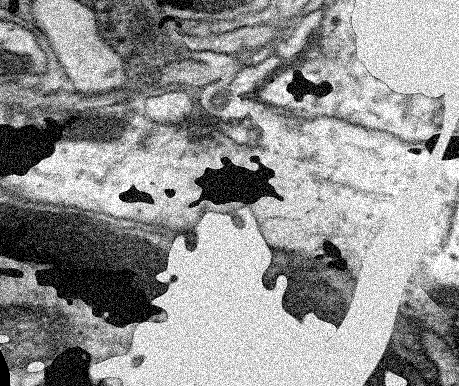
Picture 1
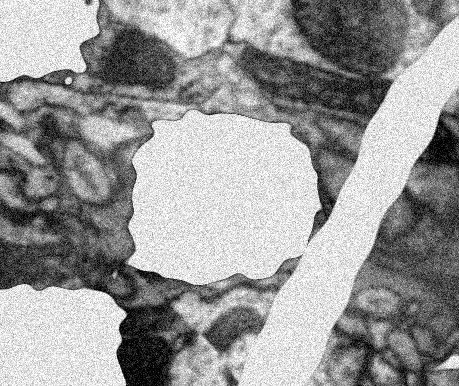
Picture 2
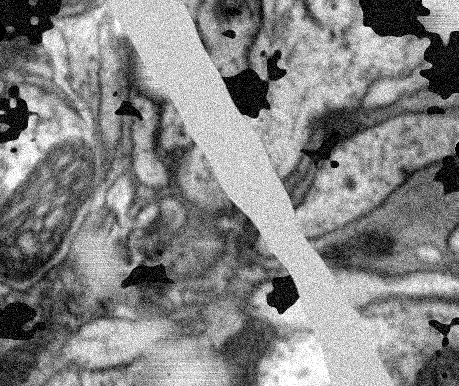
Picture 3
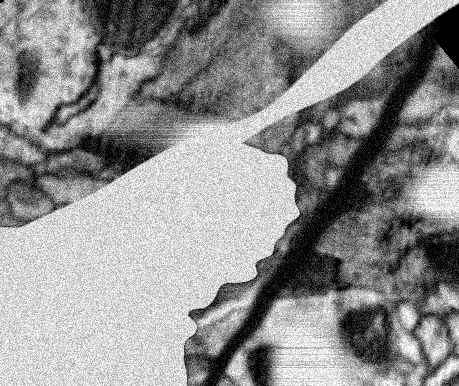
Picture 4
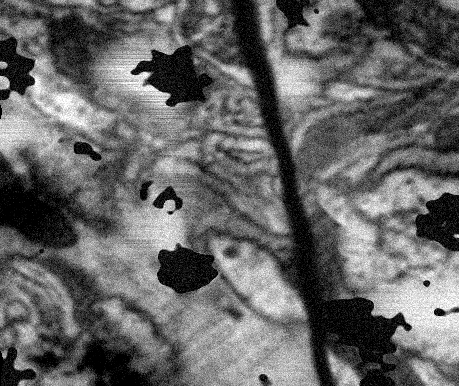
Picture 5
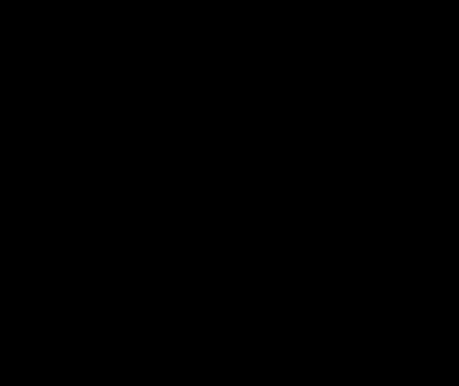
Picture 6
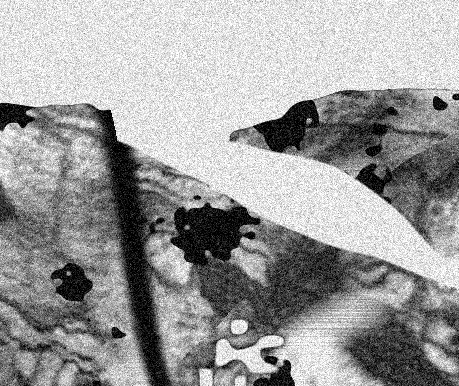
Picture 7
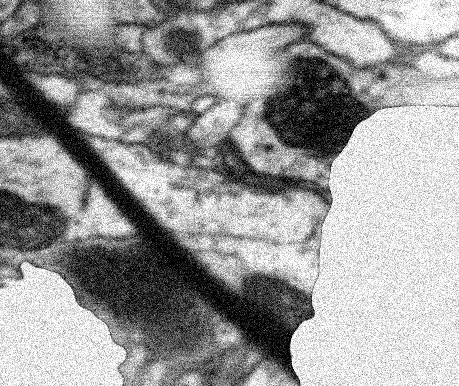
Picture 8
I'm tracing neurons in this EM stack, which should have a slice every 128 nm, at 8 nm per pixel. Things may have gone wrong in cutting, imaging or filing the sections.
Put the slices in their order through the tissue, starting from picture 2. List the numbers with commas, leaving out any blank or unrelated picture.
2, 4, 7, 5, 3, 1, 8

